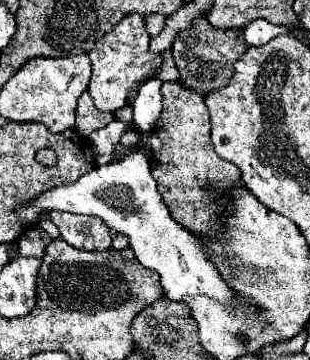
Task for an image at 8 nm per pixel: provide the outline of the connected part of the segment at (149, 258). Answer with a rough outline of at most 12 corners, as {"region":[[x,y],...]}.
{"region":[[148,153],[95,166],[21,206],[97,216],[129,236],[169,300],[233,300],[171,218]]}

